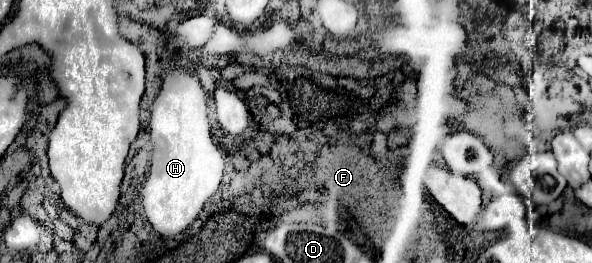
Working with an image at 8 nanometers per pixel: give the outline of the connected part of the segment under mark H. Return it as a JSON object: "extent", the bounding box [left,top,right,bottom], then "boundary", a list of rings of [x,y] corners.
{"extent":[142,64,226,236],"boundary":[[[172,64],[166,68],[162,76],[162,90],[156,96],[152,104],[152,116],[150,116],[150,142],[154,148],[152,156],[152,168],[150,176],[146,178],[142,186],[142,206],[148,216],[148,222],[152,228],[162,234],[162,236],[176,236],[182,230],[186,230],[200,214],[204,208],[206,200],[218,190],[224,164],[226,164],[226,154],[220,146],[214,144],[212,132],[210,132],[210,120],[206,114],[206,100],[204,100],[204,90],[196,78],[196,74],[190,68],[182,68],[178,64]]]}

